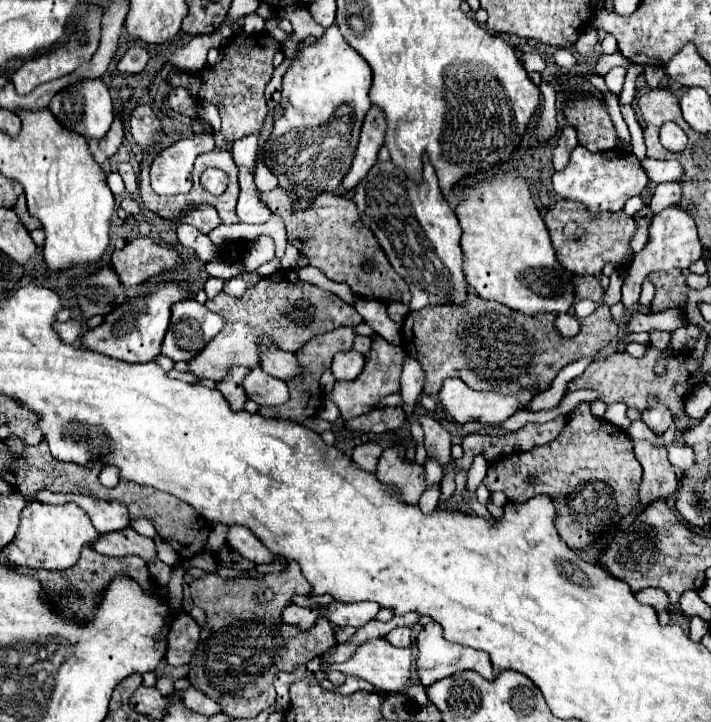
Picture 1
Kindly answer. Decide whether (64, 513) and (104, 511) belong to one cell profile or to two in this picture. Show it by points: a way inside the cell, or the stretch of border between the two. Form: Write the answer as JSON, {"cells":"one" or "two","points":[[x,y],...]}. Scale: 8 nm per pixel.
{"cells":"two","points":[[26,506],[29,506],[34,501],[50,504],[50,506],[74,502],[83,508],[91,519],[95,530],[101,534]]}

